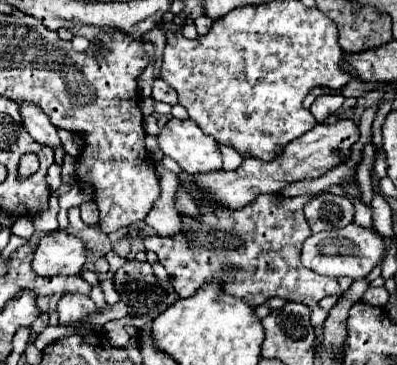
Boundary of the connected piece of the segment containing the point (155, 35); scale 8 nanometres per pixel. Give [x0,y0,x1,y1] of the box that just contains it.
[142,27,166,60]

